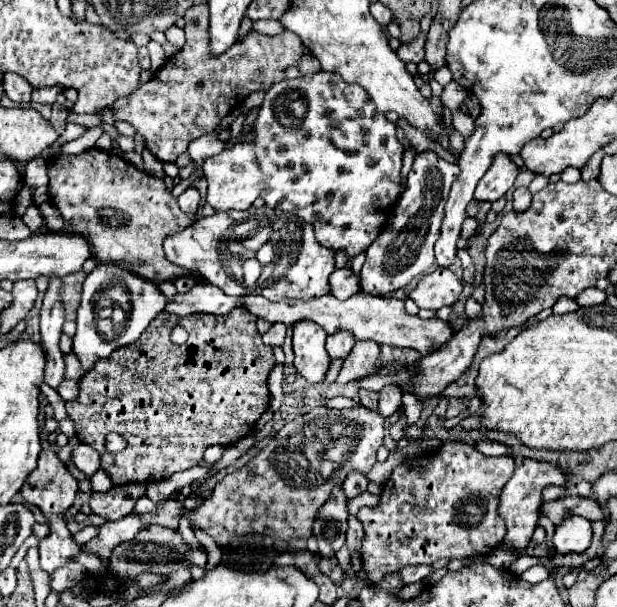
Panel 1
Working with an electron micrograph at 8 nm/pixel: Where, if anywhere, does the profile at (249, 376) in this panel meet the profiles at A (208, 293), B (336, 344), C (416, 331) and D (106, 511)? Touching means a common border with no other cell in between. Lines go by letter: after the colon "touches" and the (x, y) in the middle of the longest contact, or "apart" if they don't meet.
A: touches (201, 312)
B: apart
C: touches (248, 311)
D: touches (130, 482)

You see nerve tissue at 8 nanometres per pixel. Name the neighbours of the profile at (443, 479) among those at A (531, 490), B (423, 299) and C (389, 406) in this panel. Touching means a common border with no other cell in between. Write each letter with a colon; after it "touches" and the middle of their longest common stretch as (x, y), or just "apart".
A: touches (498, 506)
B: apart
C: apart

